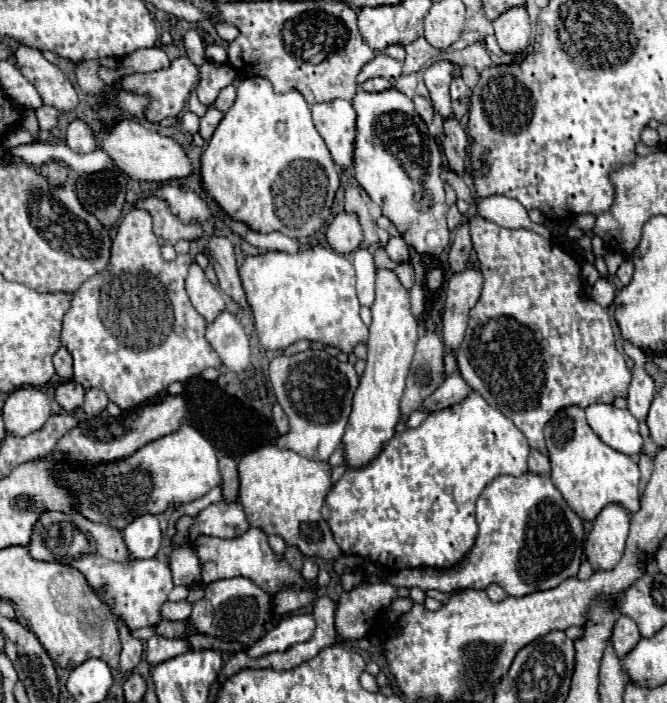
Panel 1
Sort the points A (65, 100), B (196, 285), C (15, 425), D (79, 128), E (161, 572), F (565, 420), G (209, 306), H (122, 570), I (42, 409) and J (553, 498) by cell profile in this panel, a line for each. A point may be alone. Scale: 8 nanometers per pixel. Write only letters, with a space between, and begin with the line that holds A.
A
B G
C I
D
E H
F
J

